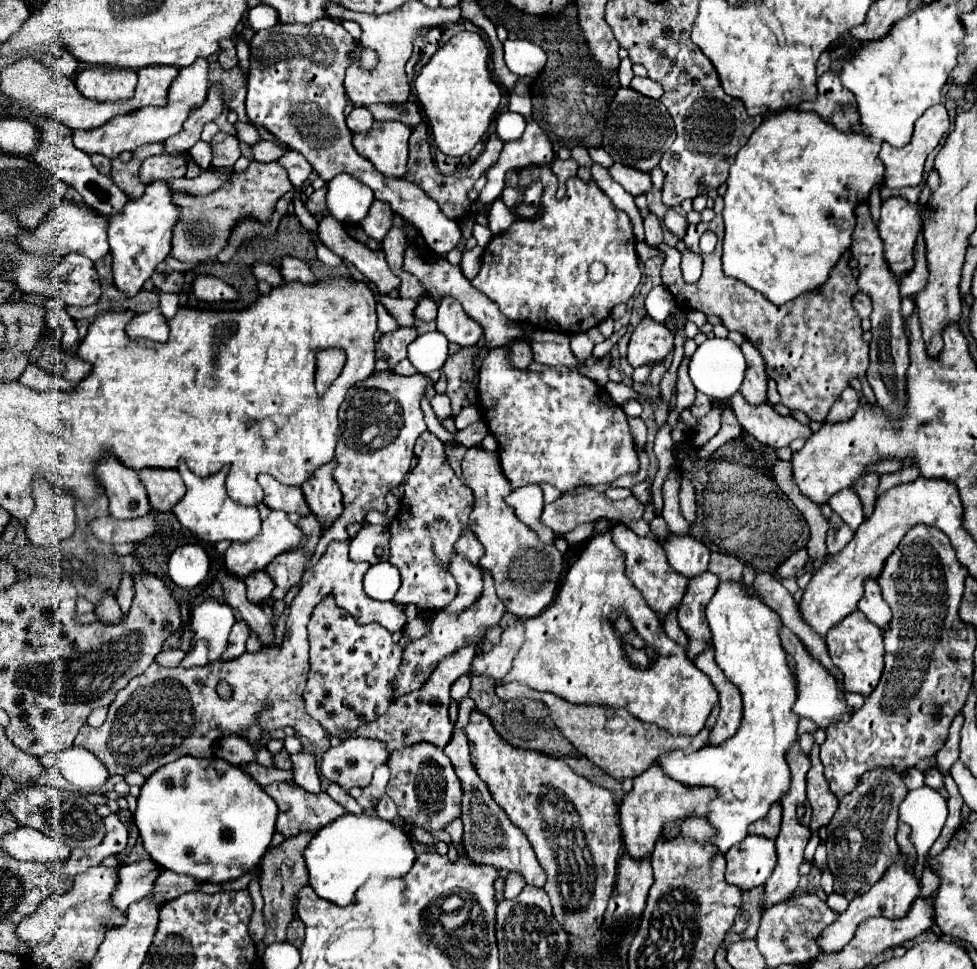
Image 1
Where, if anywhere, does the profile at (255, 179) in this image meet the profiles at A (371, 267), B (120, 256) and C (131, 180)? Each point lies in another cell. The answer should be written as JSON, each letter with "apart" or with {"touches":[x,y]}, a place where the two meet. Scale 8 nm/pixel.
{"A":"apart","B":{"touches":[174,223]},"C":"apart"}

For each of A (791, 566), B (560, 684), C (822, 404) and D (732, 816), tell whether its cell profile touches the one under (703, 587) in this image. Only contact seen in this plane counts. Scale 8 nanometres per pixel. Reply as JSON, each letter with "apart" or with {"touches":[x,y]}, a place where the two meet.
{"A":"apart","B":{"touches":[688,657]},"C":"apart","D":{"touches":[705,614]}}

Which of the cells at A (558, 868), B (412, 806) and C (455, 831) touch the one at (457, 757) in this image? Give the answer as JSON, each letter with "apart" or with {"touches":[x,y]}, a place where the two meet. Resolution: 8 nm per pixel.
{"A":{"touches":[503,810]},"B":{"touches":[459,781]},"C":{"touches":[462,837]}}

